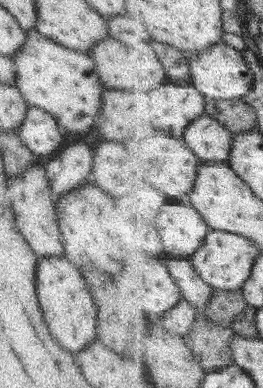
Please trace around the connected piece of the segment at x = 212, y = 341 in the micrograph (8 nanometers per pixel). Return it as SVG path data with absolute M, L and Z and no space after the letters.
M204 311L196 313L194 327L184 336L188 345L206 372L235 364L230 343L235 335L233 328L210 321Z

